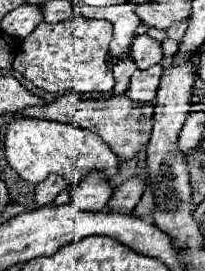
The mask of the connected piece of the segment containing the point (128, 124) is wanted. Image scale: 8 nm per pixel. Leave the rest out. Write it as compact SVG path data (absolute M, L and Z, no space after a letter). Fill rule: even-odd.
M64 94L50 104L24 108L16 116L44 118L44 120L54 120L54 122L72 124L76 128L90 130L90 132L98 134L110 146L110 150L122 160L130 160L140 150L144 150L150 140L150 132L152 132L152 104L134 104L134 102L130 102L130 98L126 94L98 98L98 100L88 100L80 94Z

